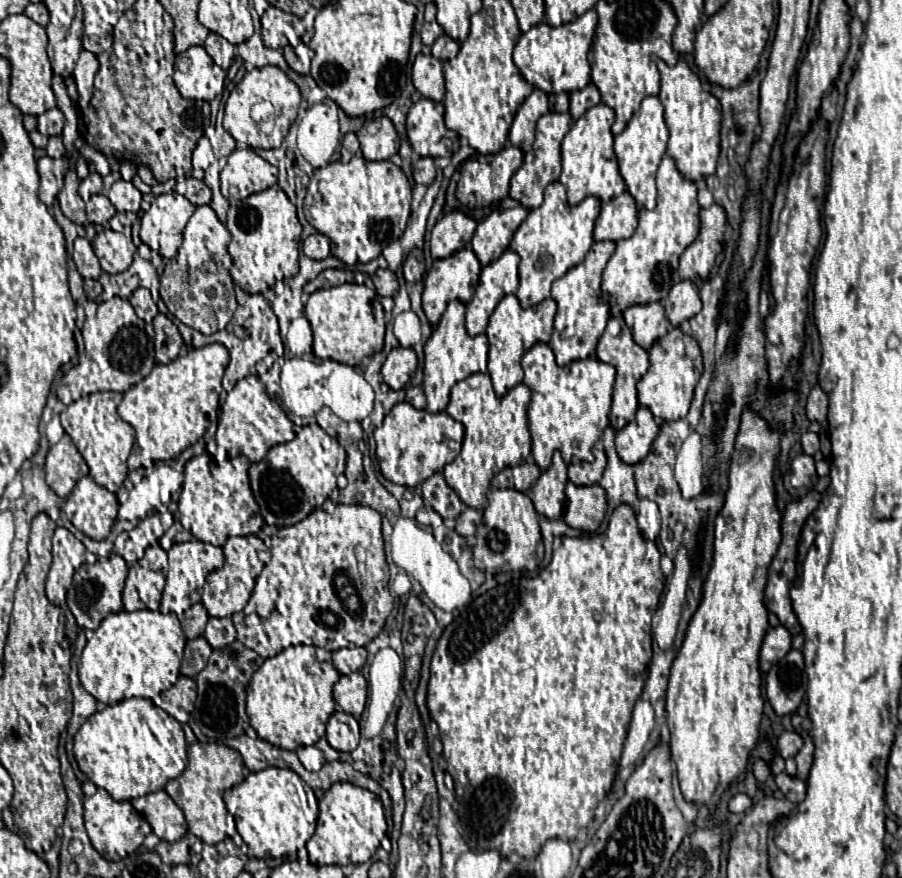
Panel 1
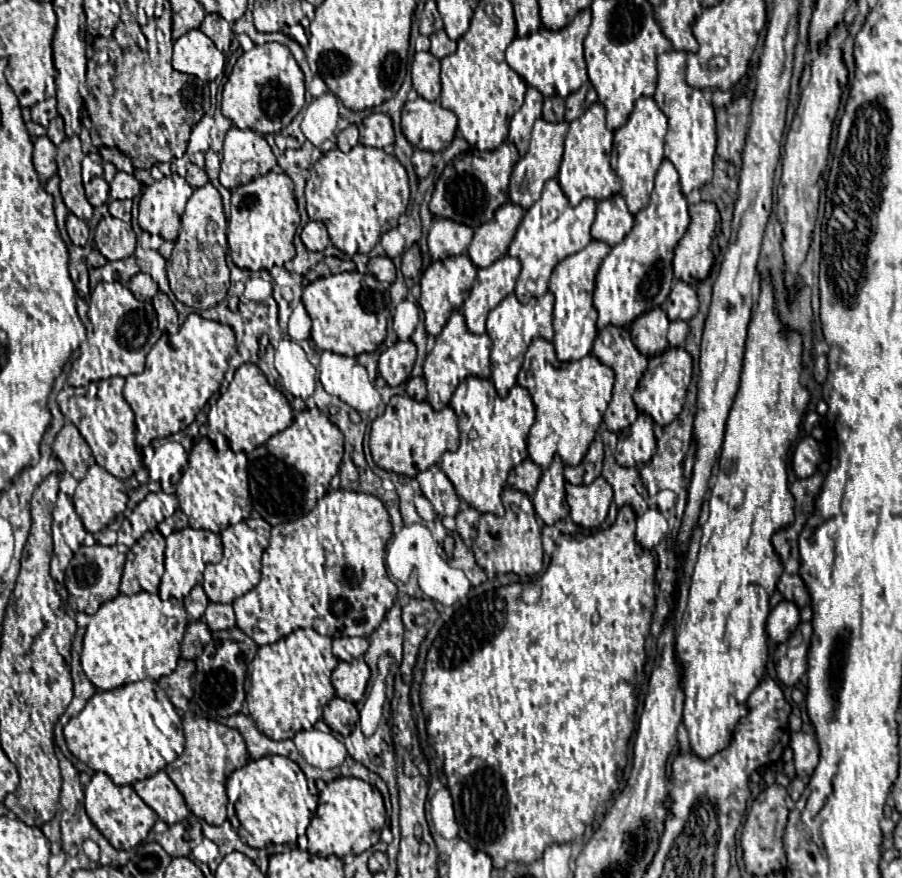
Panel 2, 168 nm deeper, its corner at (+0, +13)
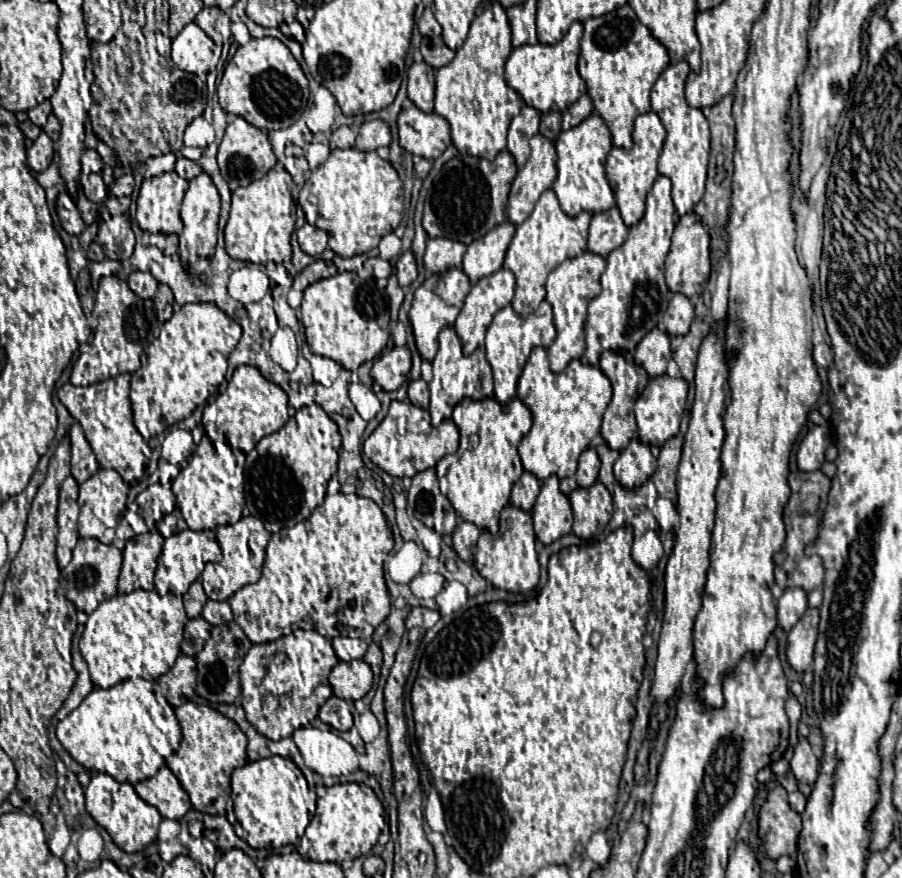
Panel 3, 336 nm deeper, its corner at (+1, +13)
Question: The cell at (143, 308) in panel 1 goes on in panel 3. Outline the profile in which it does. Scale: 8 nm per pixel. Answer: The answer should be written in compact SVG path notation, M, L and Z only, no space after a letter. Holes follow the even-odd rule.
M133 271L127 279L127 285L131 285L131 291L137 293L143 299L151 299L157 291L157 281L155 277L151 277L151 273L143 273L143 271Z

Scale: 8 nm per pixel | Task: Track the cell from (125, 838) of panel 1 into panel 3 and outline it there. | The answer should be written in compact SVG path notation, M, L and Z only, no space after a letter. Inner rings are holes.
M93 773L91 783L85 789L85 805L89 815L111 835L115 845L127 853L141 851L157 839L157 827L161 823L159 811L145 803L133 789L131 783L117 783L107 773Z

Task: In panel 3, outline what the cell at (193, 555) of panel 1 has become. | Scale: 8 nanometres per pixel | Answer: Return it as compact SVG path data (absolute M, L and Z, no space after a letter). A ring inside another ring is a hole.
M185 529L177 535L171 535L169 539L165 539L163 551L159 555L159 565L155 571L155 589L159 595L183 595L187 593L187 589L191 587L191 583L195 583L199 579L199 575L203 573L203 567L207 563L217 563L221 559L221 549L219 543L215 539L213 531L191 531Z

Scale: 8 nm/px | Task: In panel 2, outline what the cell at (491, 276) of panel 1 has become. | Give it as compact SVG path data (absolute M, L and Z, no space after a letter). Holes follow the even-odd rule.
M506 255L486 269L478 269L478 277L472 285L468 299L462 305L466 327L474 335L486 333L488 313L514 291L520 275L520 261Z

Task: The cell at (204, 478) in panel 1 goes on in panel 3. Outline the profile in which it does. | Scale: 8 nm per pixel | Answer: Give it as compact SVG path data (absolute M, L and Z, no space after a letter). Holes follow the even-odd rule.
M225 434L221 440L215 441L214 445L209 441L209 437L203 437L189 463L172 482L171 488L177 497L177 507L183 513L191 531L201 529L213 531L219 525L233 525L243 517L245 507L243 465L246 456L241 450L233 449L229 445Z

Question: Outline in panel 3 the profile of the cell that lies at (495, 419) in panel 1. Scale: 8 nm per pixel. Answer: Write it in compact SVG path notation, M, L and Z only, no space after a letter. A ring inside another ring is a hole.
M465 397L461 403L455 405L453 421L455 421L459 433L461 433L461 445L459 445L457 453L443 457L437 463L435 471L437 471L437 477L439 477L441 493L453 503L453 507L461 515L461 519L471 521L477 527L489 529L491 533L495 533L499 529L499 513L509 503L511 487L523 473L523 465L521 465L519 453L517 453L517 445L519 445L521 437L531 429L531 419L533 419L533 415L531 415L529 407L517 397L507 405L495 401L495 397L487 397L487 399L479 399L479 401Z

